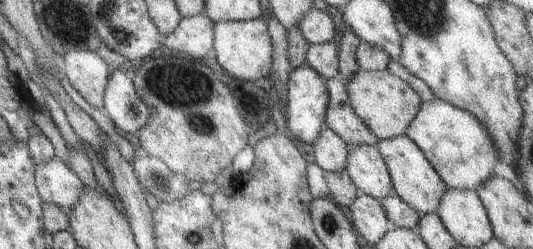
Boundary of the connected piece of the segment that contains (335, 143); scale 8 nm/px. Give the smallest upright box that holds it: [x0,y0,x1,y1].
[312,128,349,172]

